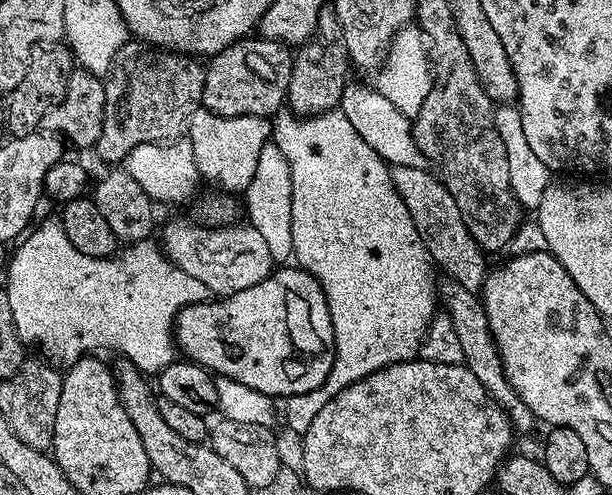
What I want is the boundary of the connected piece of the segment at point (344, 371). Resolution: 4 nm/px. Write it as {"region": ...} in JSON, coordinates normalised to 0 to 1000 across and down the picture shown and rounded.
{"region":[[[578,166],[567,168],[556,216],[498,238],[484,234],[472,222],[456,224],[444,242],[444,287],[451,295],[458,295],[458,311],[464,311],[464,319],[471,319],[471,335],[477,343],[479,523],[485,527],[498,549],[510,554],[516,562],[516,570],[523,570],[523,578],[533,596],[536,634],[542,642],[542,667],[546,669],[546,729],[542,731],[542,747],[536,747],[533,770],[516,788],[503,788],[503,796],[469,800],[464,808],[464,816],[467,816],[466,863],[497,875],[503,869],[503,861],[510,861],[510,844],[516,844],[516,836],[523,836],[525,824],[536,820],[536,812],[542,812],[542,804],[549,804],[549,796],[556,796],[556,788],[575,780],[575,772],[585,772],[588,764],[595,764],[614,747],[632,743],[637,735],[678,725],[683,719],[683,703],[690,695],[693,681],[696,681],[698,667],[703,665],[703,651],[712,636],[711,543],[706,539],[699,505],[686,481],[686,465],[680,465],[680,448],[673,448],[673,432],[667,432],[667,416],[660,416],[660,408],[654,402],[654,392],[647,392],[644,362],[639,360],[637,339],[634,337],[637,333],[645,339],[654,335],[688,339],[693,325],[686,303],[680,295],[676,253],[672,236],[654,230],[654,222],[647,222],[647,214],[641,214],[641,206],[634,206],[634,198],[627,198],[627,190],[621,190],[616,178],[609,174],[596,178],[595,172],[578,170]]]}

